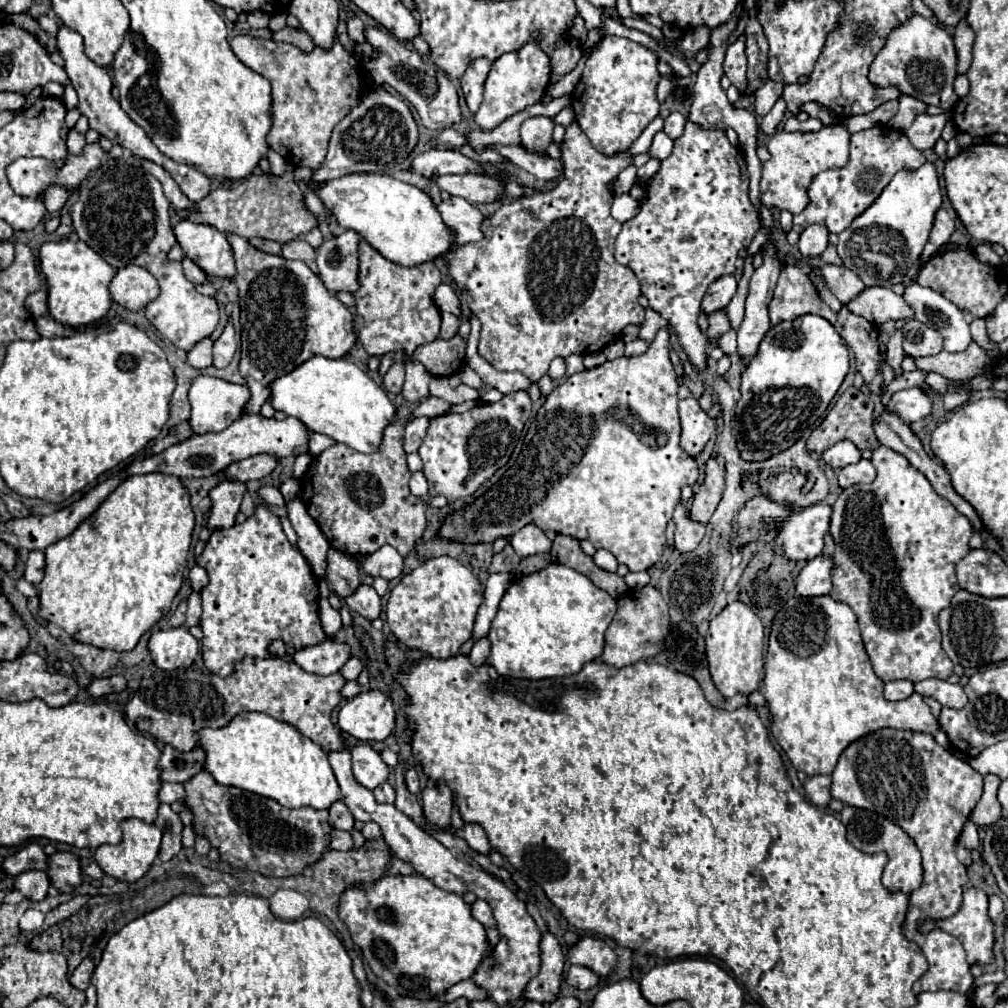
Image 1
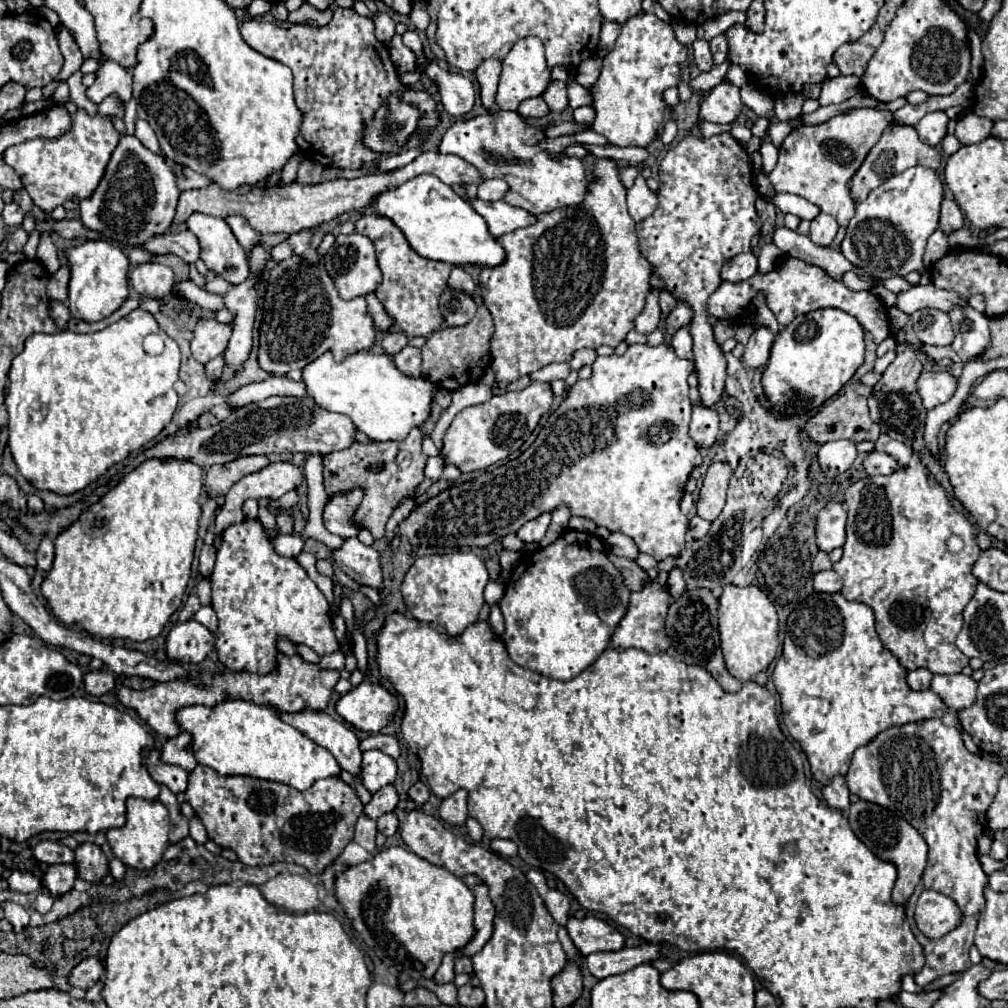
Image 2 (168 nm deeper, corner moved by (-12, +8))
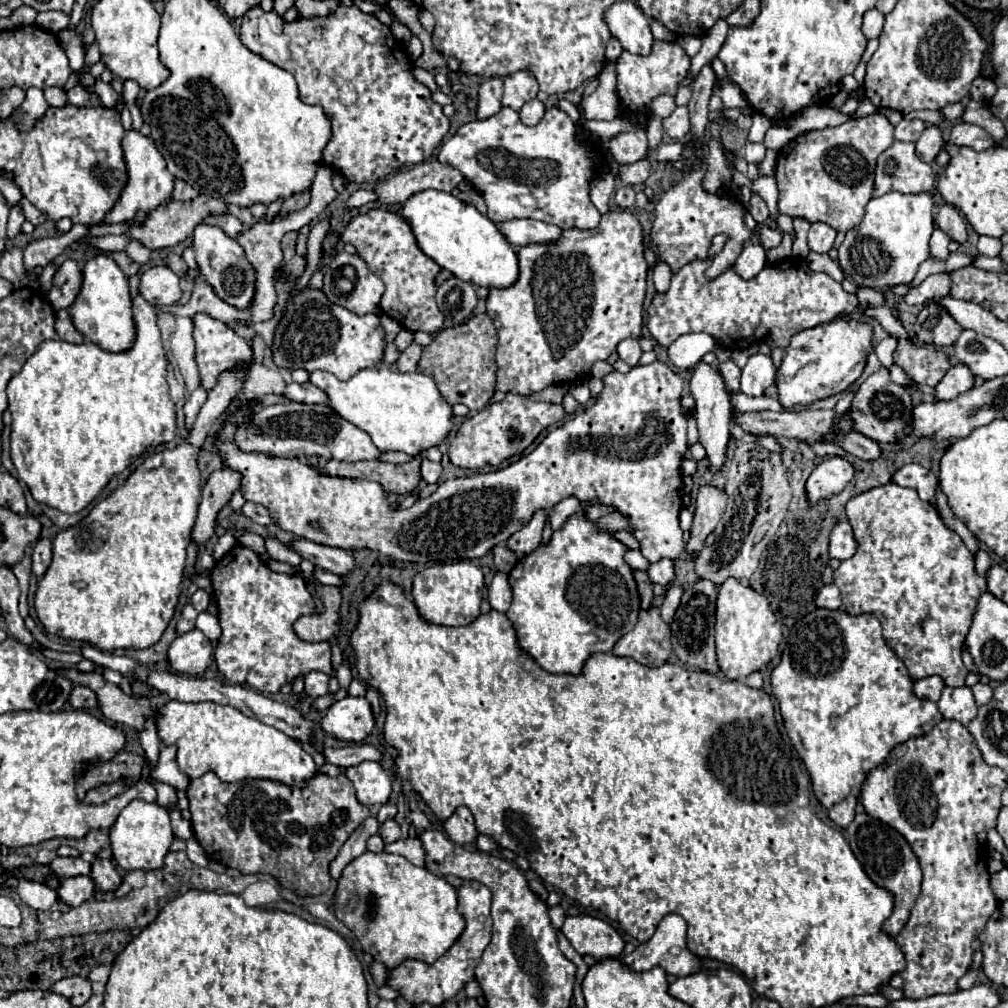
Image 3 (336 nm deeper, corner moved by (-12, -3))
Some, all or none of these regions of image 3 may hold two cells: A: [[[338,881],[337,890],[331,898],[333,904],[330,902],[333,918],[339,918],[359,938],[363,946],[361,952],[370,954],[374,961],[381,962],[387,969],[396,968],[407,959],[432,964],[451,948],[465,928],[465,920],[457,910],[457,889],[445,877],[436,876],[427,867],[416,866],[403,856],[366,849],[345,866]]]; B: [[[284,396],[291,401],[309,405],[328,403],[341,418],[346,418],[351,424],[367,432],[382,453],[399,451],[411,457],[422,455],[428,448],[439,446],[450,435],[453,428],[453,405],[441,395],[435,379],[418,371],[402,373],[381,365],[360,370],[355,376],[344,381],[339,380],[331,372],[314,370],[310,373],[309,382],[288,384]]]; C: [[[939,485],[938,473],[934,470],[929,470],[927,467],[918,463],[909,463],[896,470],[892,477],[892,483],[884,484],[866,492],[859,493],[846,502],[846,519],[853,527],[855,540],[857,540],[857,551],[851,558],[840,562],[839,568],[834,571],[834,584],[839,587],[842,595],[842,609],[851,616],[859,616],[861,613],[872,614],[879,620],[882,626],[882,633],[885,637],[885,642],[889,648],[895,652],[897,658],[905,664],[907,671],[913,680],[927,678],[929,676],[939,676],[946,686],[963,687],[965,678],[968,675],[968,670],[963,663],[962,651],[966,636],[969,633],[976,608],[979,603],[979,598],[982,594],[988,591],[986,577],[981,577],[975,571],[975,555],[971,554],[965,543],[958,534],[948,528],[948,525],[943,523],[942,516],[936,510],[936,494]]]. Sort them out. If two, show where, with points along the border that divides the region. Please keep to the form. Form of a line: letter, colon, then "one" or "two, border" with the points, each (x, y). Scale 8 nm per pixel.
A: one
B: two, border (310, 381), (327, 395), (328, 402)
C: two, border (892, 483), (912, 488), (922, 499), (935, 506)

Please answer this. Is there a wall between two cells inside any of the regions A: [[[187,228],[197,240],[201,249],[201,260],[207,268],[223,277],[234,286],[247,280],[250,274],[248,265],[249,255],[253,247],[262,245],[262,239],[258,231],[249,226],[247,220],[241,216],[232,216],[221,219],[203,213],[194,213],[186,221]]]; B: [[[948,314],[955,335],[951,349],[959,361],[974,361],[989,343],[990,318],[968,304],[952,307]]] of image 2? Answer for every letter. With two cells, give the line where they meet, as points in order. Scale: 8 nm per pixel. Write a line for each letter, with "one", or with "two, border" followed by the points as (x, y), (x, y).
A: two, border (225, 219), (236, 240), (248, 255)
B: one

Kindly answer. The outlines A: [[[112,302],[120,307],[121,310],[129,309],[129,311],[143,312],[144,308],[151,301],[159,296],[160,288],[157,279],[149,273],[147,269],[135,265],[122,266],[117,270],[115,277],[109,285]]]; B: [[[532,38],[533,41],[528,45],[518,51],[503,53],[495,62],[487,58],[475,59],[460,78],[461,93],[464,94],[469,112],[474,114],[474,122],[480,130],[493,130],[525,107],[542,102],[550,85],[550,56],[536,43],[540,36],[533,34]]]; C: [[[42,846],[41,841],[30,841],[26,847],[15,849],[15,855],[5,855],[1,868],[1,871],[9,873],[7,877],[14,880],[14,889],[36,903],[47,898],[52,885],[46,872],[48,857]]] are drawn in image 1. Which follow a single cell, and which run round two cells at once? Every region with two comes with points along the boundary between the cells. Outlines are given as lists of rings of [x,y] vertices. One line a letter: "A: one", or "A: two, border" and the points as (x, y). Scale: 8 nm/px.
A: one
B: two, border (492, 62), (483, 83), (482, 99), (474, 114)
C: two, border (45, 871), (40, 869), (24, 870), (13, 879)

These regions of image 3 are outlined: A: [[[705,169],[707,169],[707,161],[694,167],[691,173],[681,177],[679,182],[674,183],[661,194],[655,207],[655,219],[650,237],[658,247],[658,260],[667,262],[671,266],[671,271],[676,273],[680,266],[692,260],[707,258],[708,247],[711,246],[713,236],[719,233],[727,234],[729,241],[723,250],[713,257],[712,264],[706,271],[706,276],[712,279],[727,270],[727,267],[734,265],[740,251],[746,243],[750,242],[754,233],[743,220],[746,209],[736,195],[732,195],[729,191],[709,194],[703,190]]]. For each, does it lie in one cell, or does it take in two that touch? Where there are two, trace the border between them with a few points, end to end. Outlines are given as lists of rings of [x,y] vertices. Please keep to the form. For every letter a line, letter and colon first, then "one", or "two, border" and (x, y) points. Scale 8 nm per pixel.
A: one

